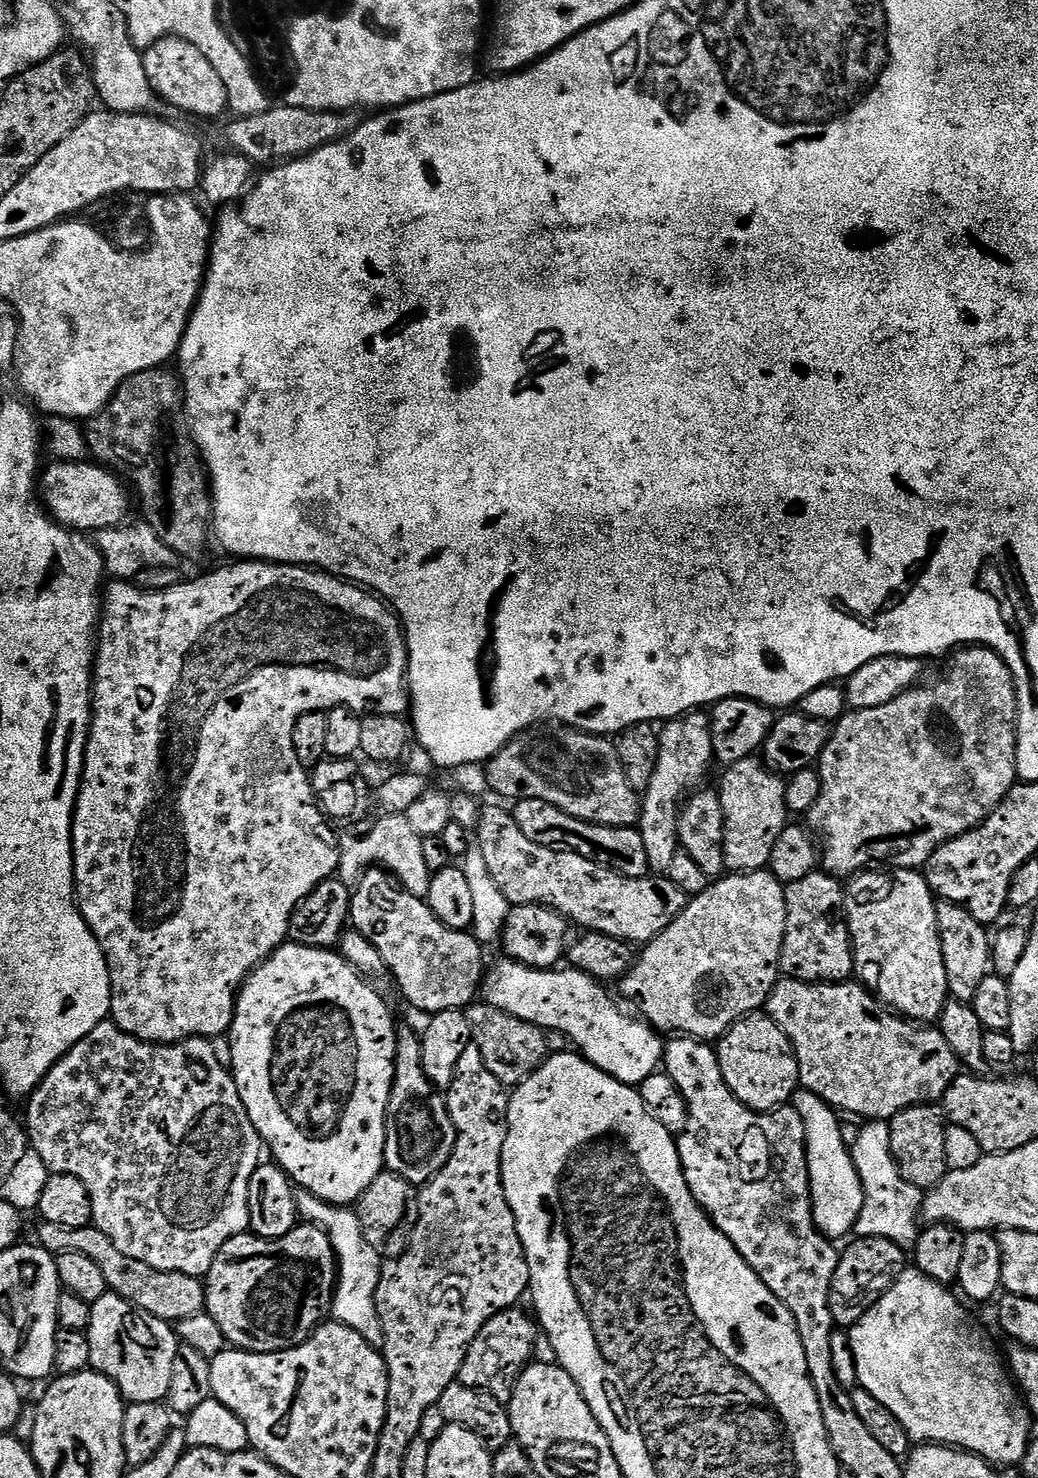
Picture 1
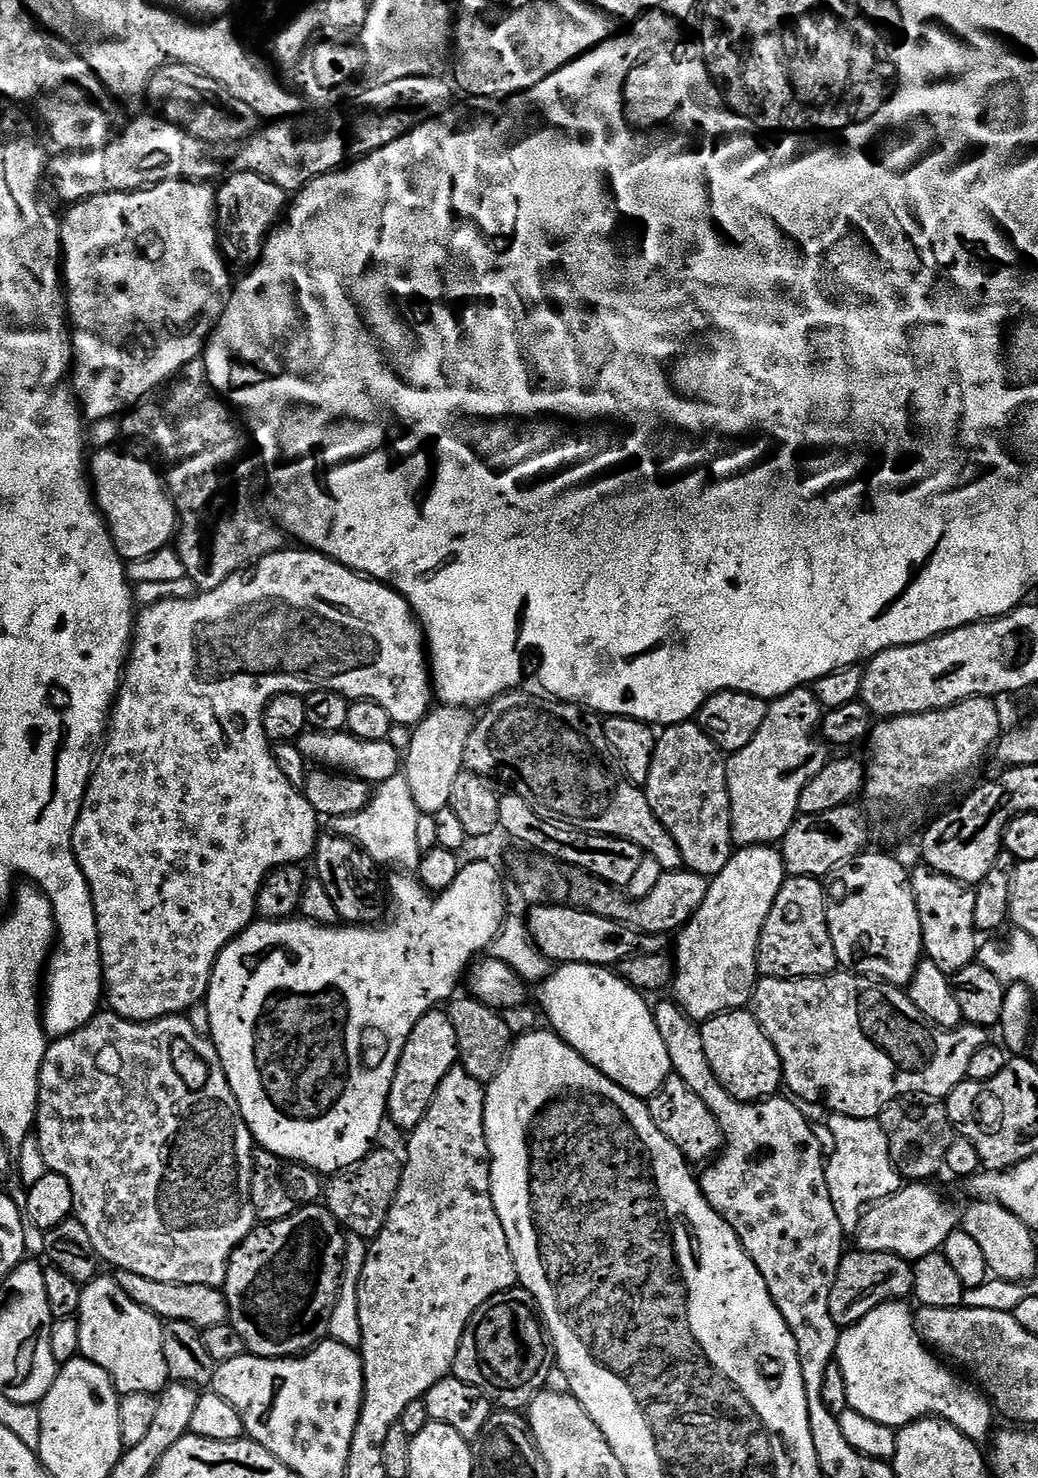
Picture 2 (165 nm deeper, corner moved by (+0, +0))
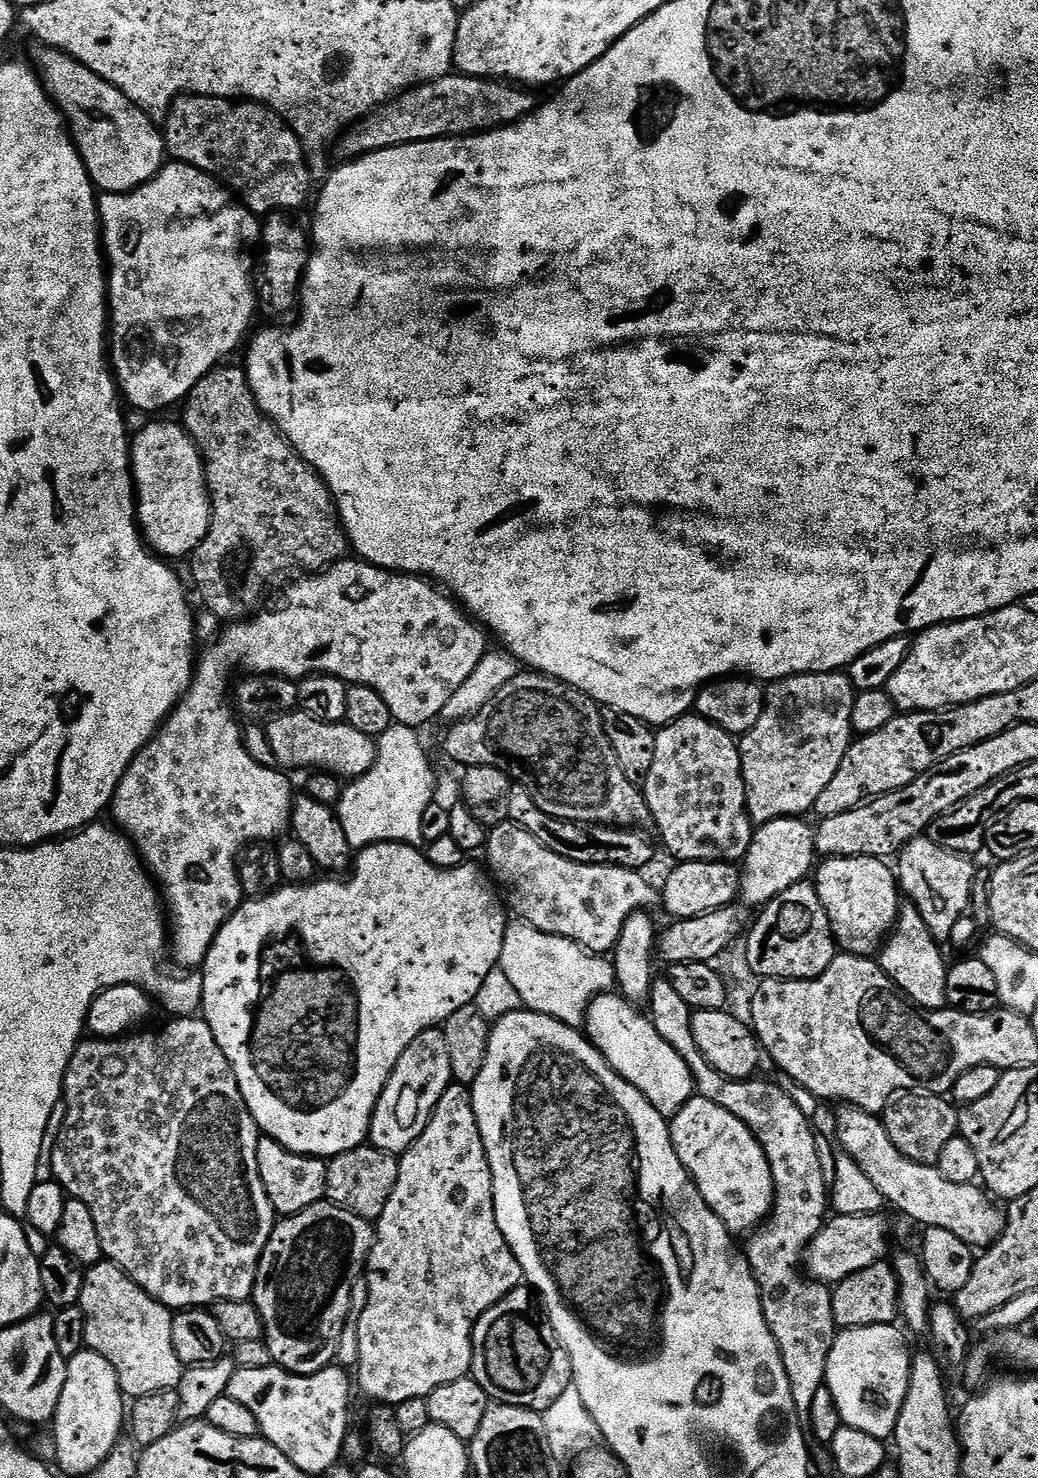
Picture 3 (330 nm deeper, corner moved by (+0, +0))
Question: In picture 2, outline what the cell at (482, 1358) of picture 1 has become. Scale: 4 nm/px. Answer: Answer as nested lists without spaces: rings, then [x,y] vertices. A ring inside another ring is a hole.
[[[519,1286],[494,1294],[474,1313],[464,1331],[458,1354],[452,1363],[452,1372],[462,1382],[478,1386],[492,1399],[493,1405],[504,1410],[524,1410],[540,1392],[545,1391],[549,1383],[548,1360],[550,1364],[550,1344],[546,1339],[546,1328],[538,1315],[536,1300],[525,1288]]]

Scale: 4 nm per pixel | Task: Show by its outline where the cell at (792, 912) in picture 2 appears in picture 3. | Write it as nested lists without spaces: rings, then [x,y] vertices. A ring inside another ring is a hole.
[[[801,882],[790,886],[790,890],[782,890],[769,904],[763,905],[760,917],[751,925],[747,933],[748,949],[744,956],[748,959],[748,968],[756,978],[766,980],[816,980],[830,966],[830,962],[838,954],[836,939],[832,936],[832,927],[826,918],[826,910],[816,893],[816,885],[812,882]]]

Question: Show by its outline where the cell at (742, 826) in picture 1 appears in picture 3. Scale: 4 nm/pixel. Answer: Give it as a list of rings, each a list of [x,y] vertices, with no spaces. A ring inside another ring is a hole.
[[[840,670],[834,672],[807,672],[801,676],[787,676],[785,680],[778,680],[767,685],[764,693],[764,709],[762,710],[762,718],[758,718],[758,726],[754,726],[754,730],[750,730],[744,736],[739,737],[738,740],[740,757],[742,758],[742,774],[746,786],[748,816],[753,825],[769,824],[771,820],[785,820],[788,816],[800,818],[805,815],[803,812],[811,813],[815,809],[818,794],[822,794],[822,790],[826,790],[826,785],[830,783],[830,778],[834,778],[838,766],[842,766],[842,758],[846,758],[846,750],[853,742],[852,711],[854,710],[856,694],[857,691],[852,687],[850,678]]]

